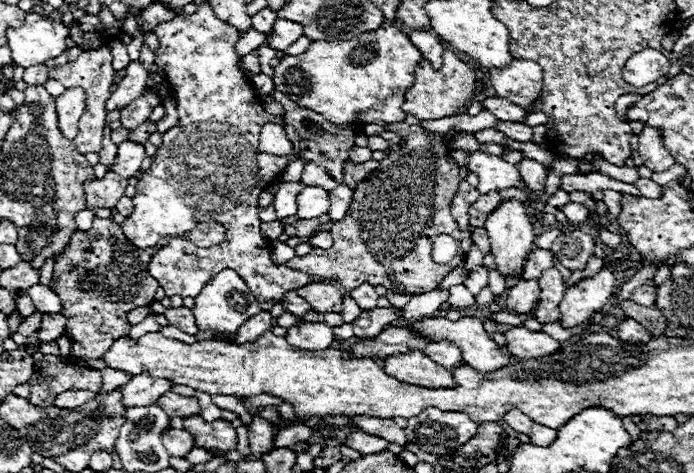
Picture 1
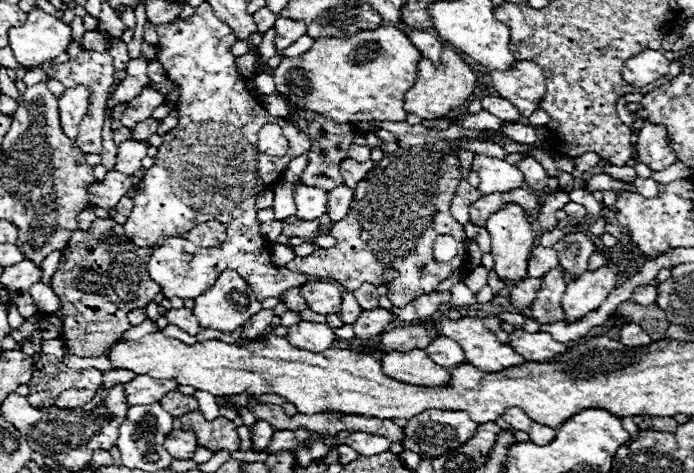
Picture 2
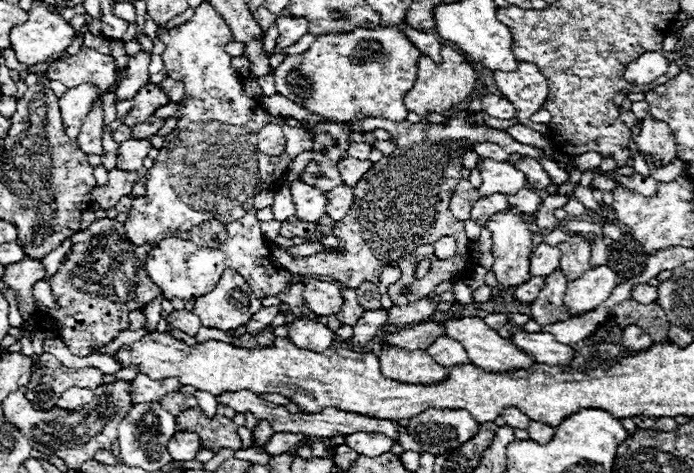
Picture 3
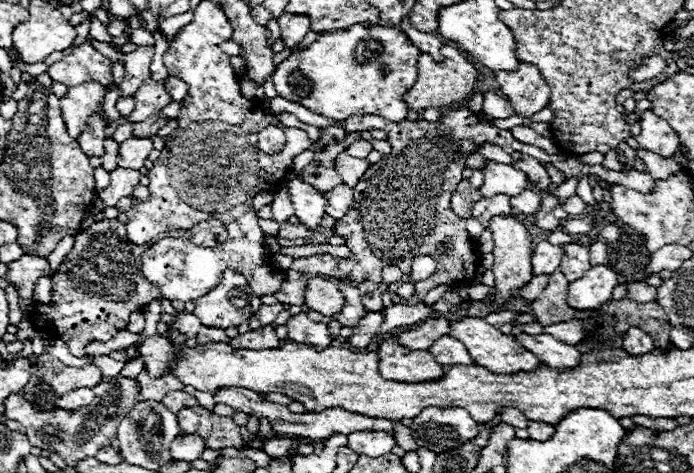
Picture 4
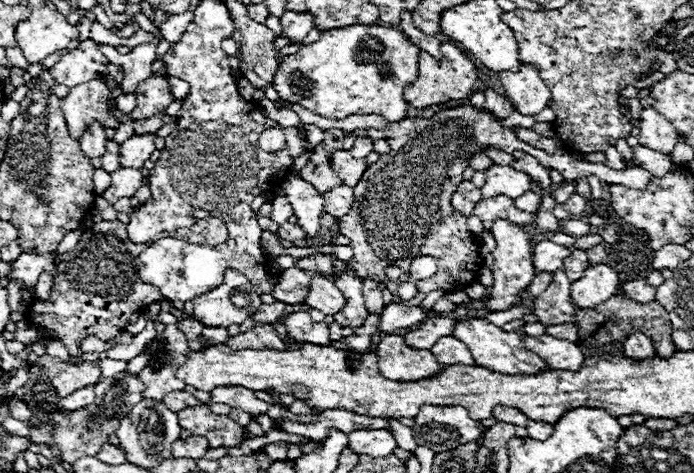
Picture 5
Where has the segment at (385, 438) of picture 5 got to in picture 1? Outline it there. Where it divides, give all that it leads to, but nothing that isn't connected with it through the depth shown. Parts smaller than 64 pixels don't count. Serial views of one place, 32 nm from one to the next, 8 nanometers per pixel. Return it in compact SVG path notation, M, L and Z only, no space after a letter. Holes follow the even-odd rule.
M356 430L356 432L350 432L348 438L346 438L346 446L350 446L352 450L360 452L360 454L380 454L388 448L388 440L384 438L378 438L378 436L370 436L362 430Z

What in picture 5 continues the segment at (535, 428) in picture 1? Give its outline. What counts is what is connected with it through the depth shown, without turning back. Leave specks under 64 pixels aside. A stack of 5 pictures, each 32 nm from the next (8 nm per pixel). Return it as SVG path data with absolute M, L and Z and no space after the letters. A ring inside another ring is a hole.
M528 420L528 436L534 440L546 440L554 432L554 426L548 422L536 422Z

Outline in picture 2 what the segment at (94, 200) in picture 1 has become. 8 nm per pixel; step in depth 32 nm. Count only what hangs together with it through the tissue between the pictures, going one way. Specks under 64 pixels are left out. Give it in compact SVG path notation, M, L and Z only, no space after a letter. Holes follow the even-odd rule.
M110 170L106 174L106 180L100 184L92 184L92 188L88 188L90 192L90 206L98 206L98 208L114 208L118 204L118 200L122 196L128 194L130 186L132 186L132 178L134 176L126 176L122 172L116 172L116 170Z

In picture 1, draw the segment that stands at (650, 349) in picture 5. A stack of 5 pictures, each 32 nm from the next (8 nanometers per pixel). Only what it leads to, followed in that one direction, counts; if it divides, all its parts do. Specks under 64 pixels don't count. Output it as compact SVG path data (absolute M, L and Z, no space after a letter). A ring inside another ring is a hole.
M624 320L618 324L618 338L626 344L640 344L648 342L652 336L644 330L644 326L636 324L634 320Z

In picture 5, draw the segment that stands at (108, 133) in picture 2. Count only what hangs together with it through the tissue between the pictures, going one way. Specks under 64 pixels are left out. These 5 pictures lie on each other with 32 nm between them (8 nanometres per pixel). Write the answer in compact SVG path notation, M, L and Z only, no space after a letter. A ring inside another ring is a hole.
M114 140L106 142L106 154L102 156L102 168L106 172L116 172L120 168L120 162L118 162L118 144Z

